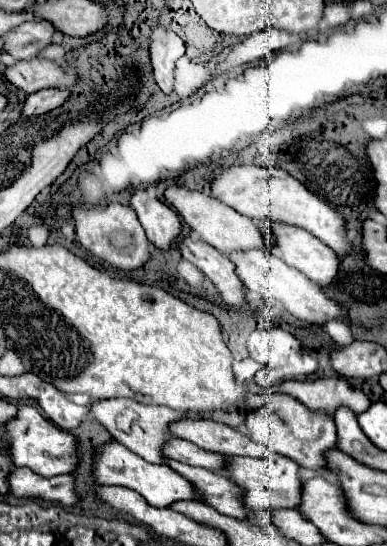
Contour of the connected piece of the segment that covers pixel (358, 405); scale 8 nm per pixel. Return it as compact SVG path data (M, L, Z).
M319 379L319 381L283 381L269 389L269 395L285 393L295 397L311 411L321 411L333 415L339 407L349 407L355 415L369 409L371 401L361 389L351 387L345 379Z

